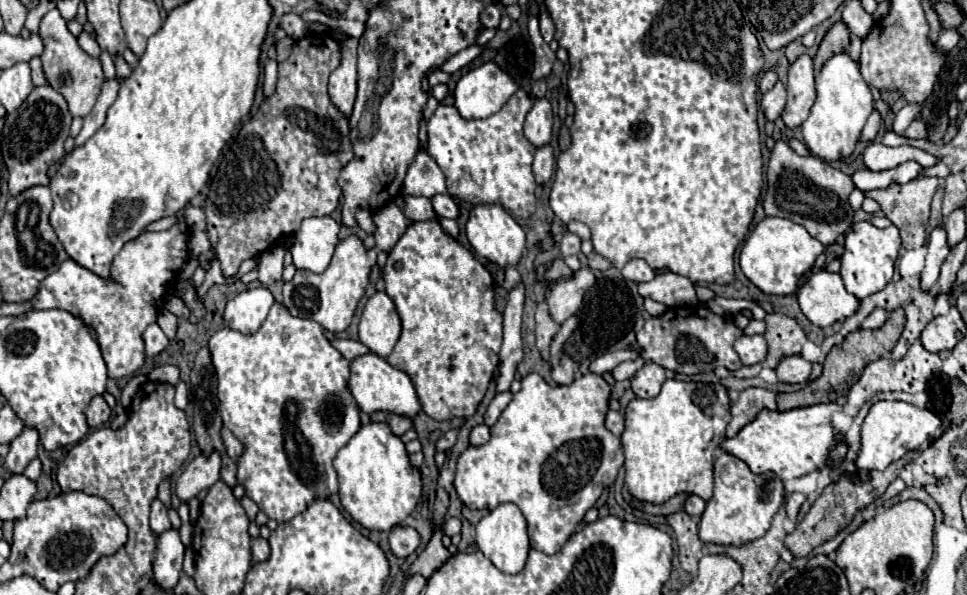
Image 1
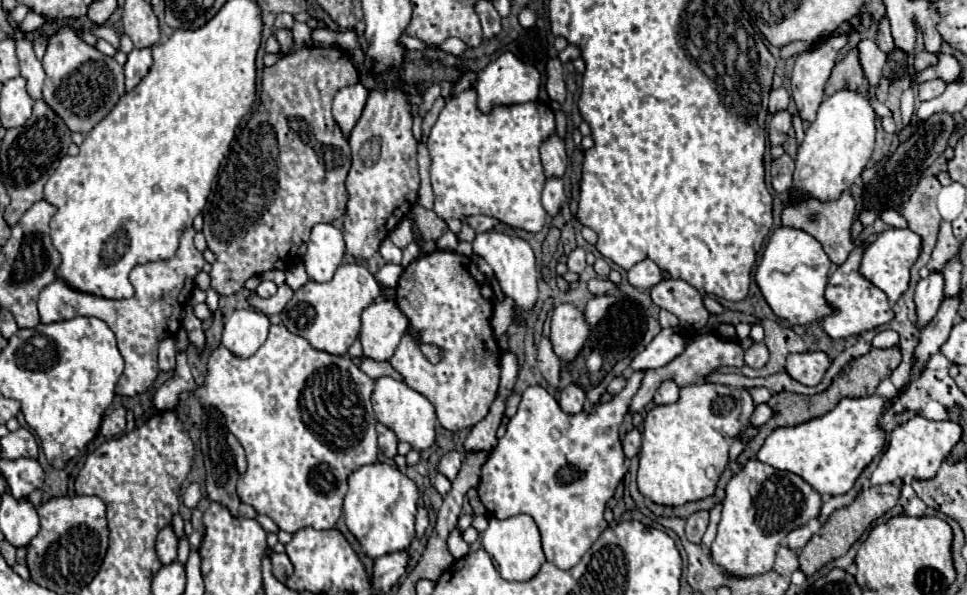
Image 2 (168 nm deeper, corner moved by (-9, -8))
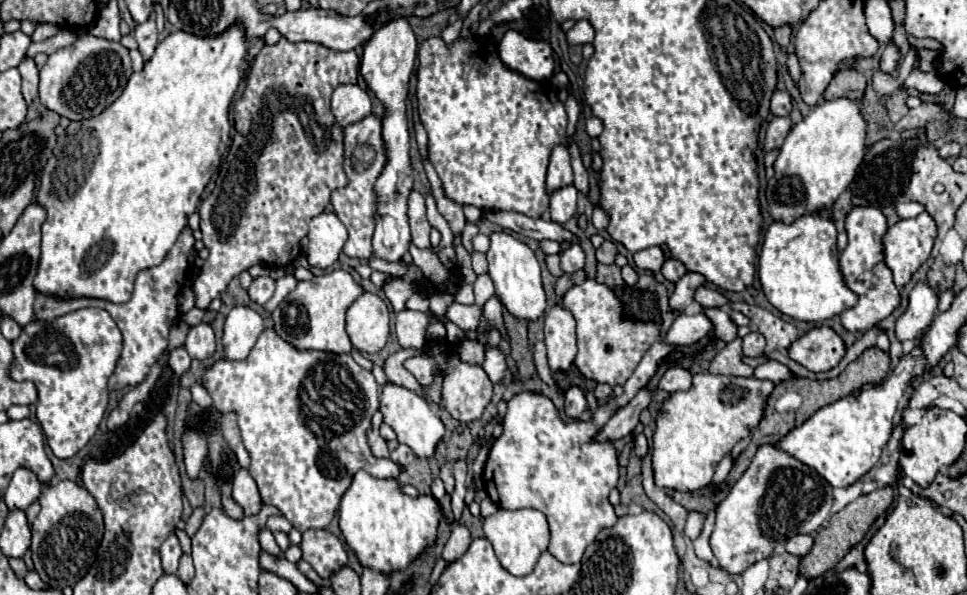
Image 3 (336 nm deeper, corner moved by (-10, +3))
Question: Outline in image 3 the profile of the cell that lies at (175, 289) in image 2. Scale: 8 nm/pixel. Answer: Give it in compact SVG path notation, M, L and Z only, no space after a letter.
M186 226L182 230L182 234L178 236L176 244L172 246L172 250L162 260L162 264L156 266L156 268L142 270L136 276L132 298L126 304L112 304L112 302L106 302L106 300L92 300L92 298L58 300L58 298L40 294L34 300L34 316L36 316L36 320L52 322L58 316L76 312L80 308L102 308L102 310L106 310L122 332L122 352L120 352L116 368L114 368L114 372L108 380L108 386L110 386L110 390L122 390L122 388L128 388L128 386L136 386L146 378L150 366L160 358L160 354L168 346L168 332L178 322L178 316L180 316L178 314L178 292L184 284L186 272L192 266L194 258L196 258L194 236L192 236L192 230Z

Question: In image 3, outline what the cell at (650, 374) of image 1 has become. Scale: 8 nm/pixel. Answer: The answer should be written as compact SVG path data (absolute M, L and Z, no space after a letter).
M676 366L676 368L666 370L666 374L662 376L658 386L672 394L672 392L678 392L678 390L688 390L690 384L692 384L692 374L686 368Z

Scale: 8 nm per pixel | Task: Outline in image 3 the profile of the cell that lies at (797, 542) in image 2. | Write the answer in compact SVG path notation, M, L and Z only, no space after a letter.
M794 536L786 544L786 552L790 552L792 556L802 558L802 556L806 556L812 550L812 544L814 544L812 536Z

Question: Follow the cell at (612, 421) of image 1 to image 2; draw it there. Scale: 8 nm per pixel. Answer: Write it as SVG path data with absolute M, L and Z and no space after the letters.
M637 429L627 431L625 437L623 437L623 451L625 451L625 455L627 455L629 459L635 457L637 451L639 451L639 447L641 447L641 433L639 433Z

